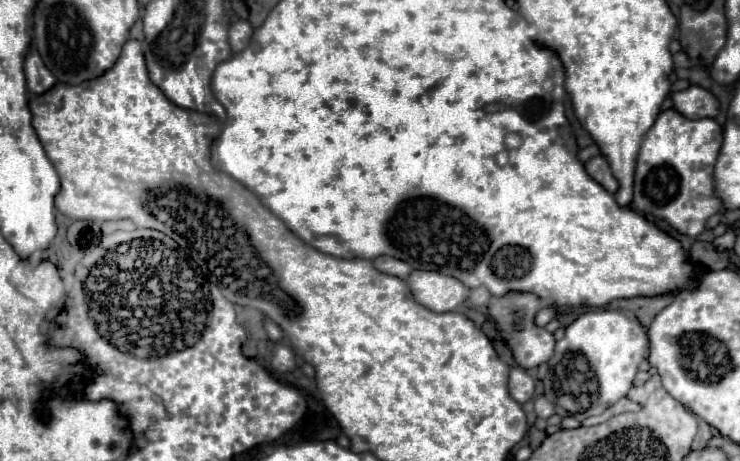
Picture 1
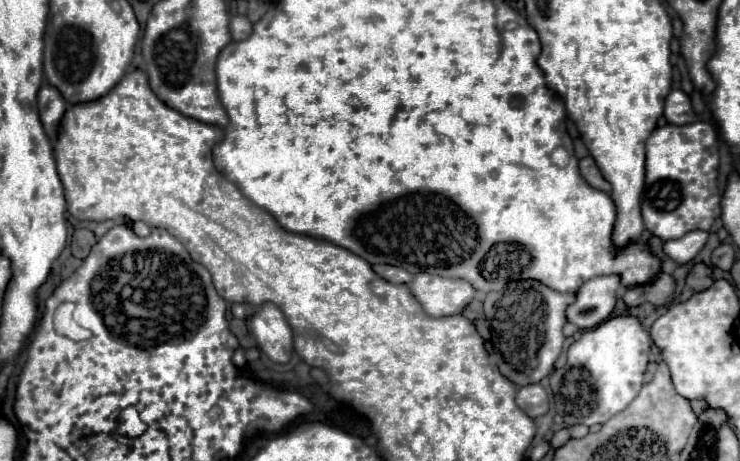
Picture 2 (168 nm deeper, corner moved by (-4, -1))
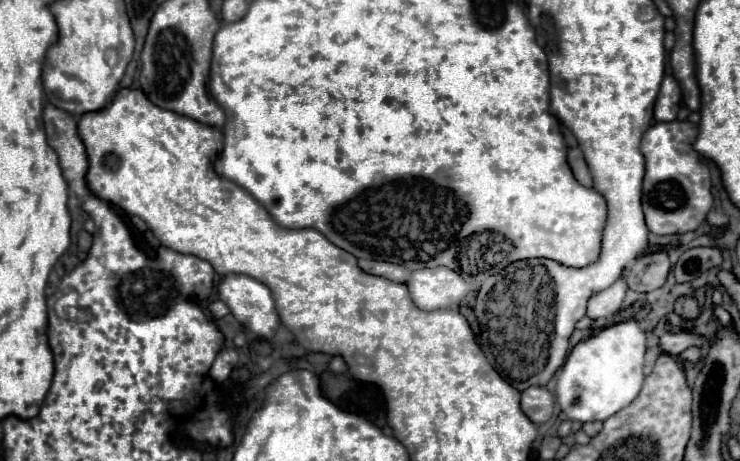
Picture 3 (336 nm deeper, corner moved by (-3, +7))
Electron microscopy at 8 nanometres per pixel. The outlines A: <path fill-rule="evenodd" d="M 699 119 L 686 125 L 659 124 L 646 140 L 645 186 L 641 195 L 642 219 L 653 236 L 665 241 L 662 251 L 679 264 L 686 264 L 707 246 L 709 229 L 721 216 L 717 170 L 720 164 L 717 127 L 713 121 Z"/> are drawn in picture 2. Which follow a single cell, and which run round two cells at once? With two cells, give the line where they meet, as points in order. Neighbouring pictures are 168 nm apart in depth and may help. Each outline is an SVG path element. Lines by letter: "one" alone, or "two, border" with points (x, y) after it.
A: two, border (708, 233), (701, 229), (691, 230), (679, 238), (671, 238), (665, 242)

